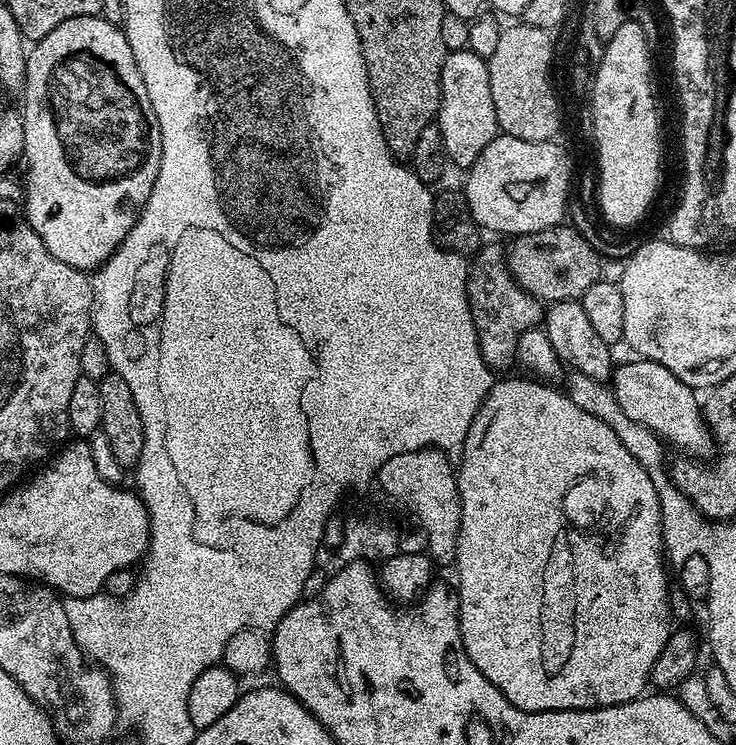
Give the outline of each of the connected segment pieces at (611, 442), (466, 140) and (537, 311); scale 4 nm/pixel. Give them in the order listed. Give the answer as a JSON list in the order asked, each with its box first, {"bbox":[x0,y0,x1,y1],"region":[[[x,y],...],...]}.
[{"bbox":[454,379,674,712],"region":[[[497,379],[493,383],[488,397],[480,407],[479,423],[488,424],[480,436],[480,448],[469,447],[459,457],[460,464],[458,460],[462,526],[454,571],[460,597],[460,633],[464,649],[470,662],[478,666],[483,676],[515,708],[527,712],[586,712],[594,708],[625,704],[645,695],[647,688],[644,687],[649,687],[654,662],[658,662],[662,646],[666,646],[669,634],[674,631],[674,620],[668,608],[670,583],[664,573],[666,560],[658,494],[654,490],[654,482],[650,482],[650,474],[638,466],[630,450],[618,442],[614,430],[610,430],[606,422],[598,422],[594,414],[586,414],[586,410],[582,410],[582,406],[574,403],[561,389],[559,392],[552,388],[556,386],[527,379]]]},{"bbox":[435,47,500,170],"region":[[[469,47],[448,52],[442,62],[442,78],[440,79],[440,111],[437,112],[435,123],[440,124],[438,135],[443,144],[443,155],[452,159],[460,167],[467,170],[474,162],[478,162],[478,154],[490,146],[490,142],[500,132],[498,118],[494,114],[494,97],[490,94],[490,70],[487,59],[479,57]]]},{"bbox":[468,244,545,370],"region":[[[492,244],[481,247],[468,269],[468,301],[482,350],[482,358],[493,370],[508,368],[516,360],[518,338],[543,321],[545,305],[513,280],[505,260],[505,249]]]}]

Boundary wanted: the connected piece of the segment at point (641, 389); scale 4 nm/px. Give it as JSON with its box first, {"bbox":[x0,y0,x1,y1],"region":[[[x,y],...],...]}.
{"bbox":[610,358,714,458],"region":[[[632,358],[629,364],[615,365],[610,381],[614,398],[618,398],[618,406],[634,422],[642,422],[653,434],[660,437],[665,445],[673,444],[677,453],[688,458],[711,457],[714,452],[712,431],[704,420],[704,410],[701,401],[696,401],[697,393],[691,383],[683,384],[677,373],[671,372],[653,360]]]}

